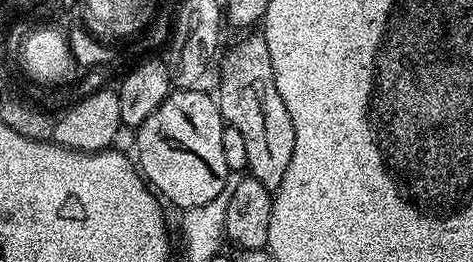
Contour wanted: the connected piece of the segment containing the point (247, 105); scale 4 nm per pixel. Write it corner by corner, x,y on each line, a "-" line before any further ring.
265,33
247,34
250,35
240,39
226,55
221,55
222,75
218,78
216,101
223,123
237,128
244,139
244,148
248,151
246,170
249,177
260,180
264,188
273,192
278,189
280,180
284,180
284,172
288,172
294,147
294,129
288,108
284,108
284,100
280,100
280,92
276,88

